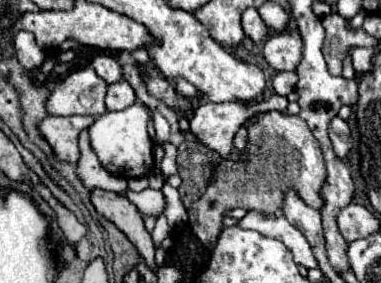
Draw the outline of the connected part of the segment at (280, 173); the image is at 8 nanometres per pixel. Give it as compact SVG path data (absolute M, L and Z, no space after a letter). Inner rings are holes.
M273 110L259 114L257 122L249 124L247 128L247 162L221 160L221 166L217 166L205 194L197 202L193 202L193 208L189 210L189 224L207 250L215 246L227 210L245 208L273 216L277 210L281 210L281 192L285 192L285 188L297 188L305 204L309 204L311 208L323 208L321 188L327 178L325 160L319 142L313 138L305 120Z

